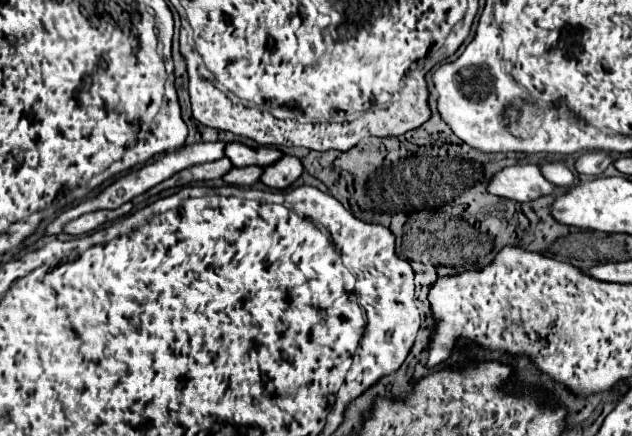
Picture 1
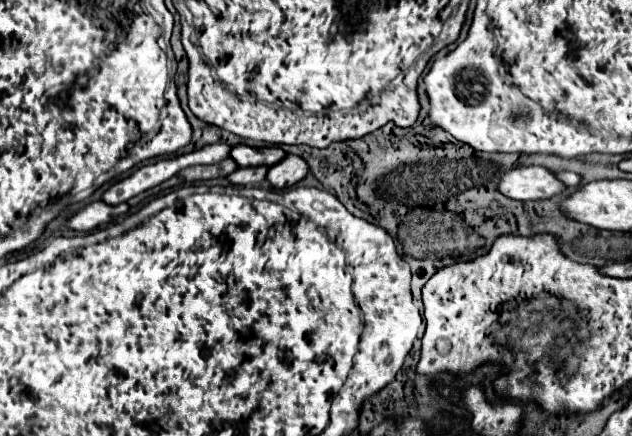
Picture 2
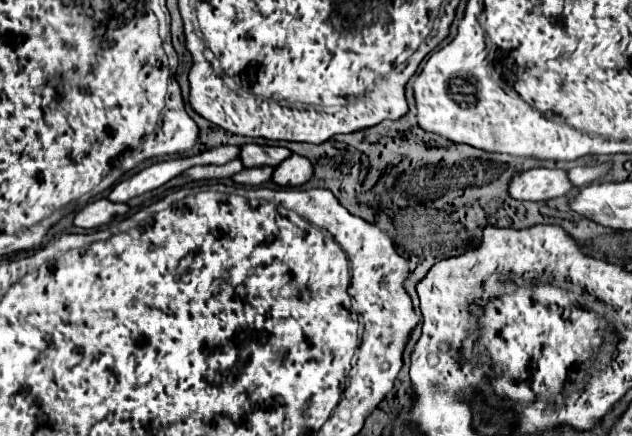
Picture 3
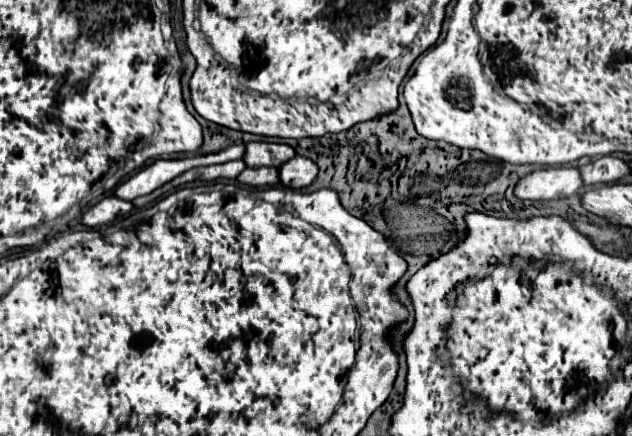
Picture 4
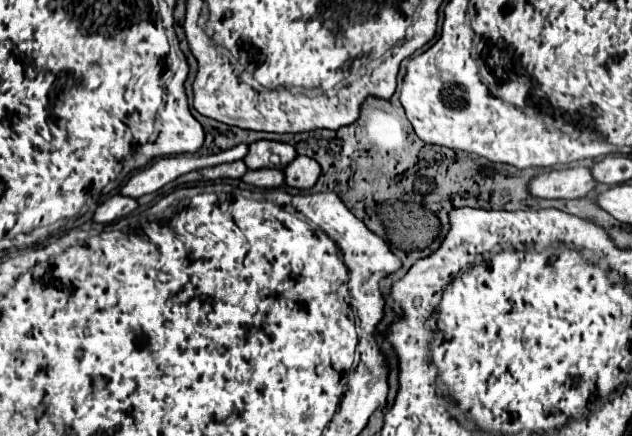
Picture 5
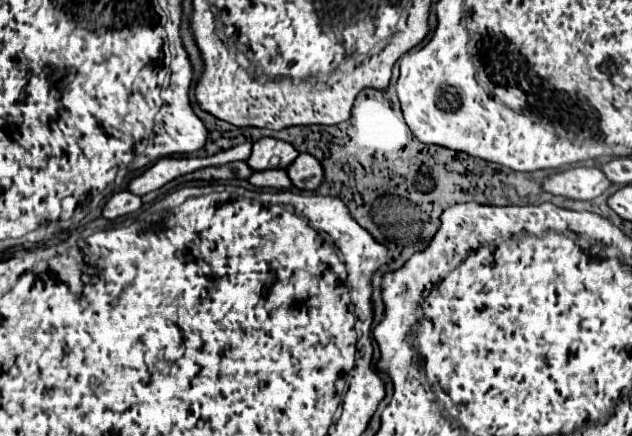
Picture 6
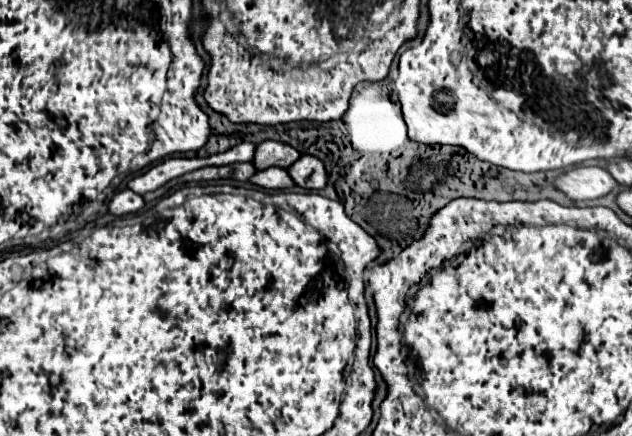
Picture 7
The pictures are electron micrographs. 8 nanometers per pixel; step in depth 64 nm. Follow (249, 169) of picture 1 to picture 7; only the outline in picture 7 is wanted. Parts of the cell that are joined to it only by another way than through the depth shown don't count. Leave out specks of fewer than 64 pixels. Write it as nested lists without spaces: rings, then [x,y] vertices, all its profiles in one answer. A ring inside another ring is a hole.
[[[268,168],[268,170],[260,170],[250,178],[252,184],[260,186],[260,188],[268,188],[268,190],[286,190],[286,188],[294,188],[292,178],[288,176],[288,172],[284,168]]]

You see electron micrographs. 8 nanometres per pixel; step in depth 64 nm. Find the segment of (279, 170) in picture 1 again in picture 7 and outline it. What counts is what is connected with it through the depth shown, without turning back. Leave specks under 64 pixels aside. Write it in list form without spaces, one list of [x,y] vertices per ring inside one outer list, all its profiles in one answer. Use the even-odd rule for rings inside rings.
[[[302,154],[288,168],[288,174],[296,186],[306,188],[306,190],[320,190],[326,186],[326,180],[328,180],[324,164],[316,156],[310,156],[310,154]]]

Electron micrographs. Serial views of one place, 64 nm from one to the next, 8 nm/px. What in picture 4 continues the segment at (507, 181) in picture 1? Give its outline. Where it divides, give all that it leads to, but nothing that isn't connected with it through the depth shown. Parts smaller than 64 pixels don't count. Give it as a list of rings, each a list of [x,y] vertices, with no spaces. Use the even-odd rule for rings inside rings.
[[[542,168],[518,180],[514,194],[520,196],[520,200],[554,200],[570,196],[582,186],[576,168]]]

